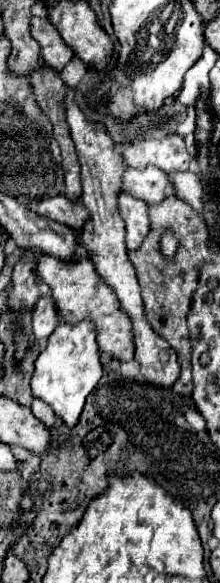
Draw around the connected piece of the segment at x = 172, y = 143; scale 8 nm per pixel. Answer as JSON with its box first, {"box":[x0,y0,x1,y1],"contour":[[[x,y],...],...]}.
{"box":[124,134,194,172],"contour":[[[168,134],[164,138],[144,138],[132,146],[126,146],[124,160],[128,166],[134,166],[138,170],[146,164],[152,164],[166,172],[182,172],[188,170],[194,156],[190,156],[180,134]]]}

